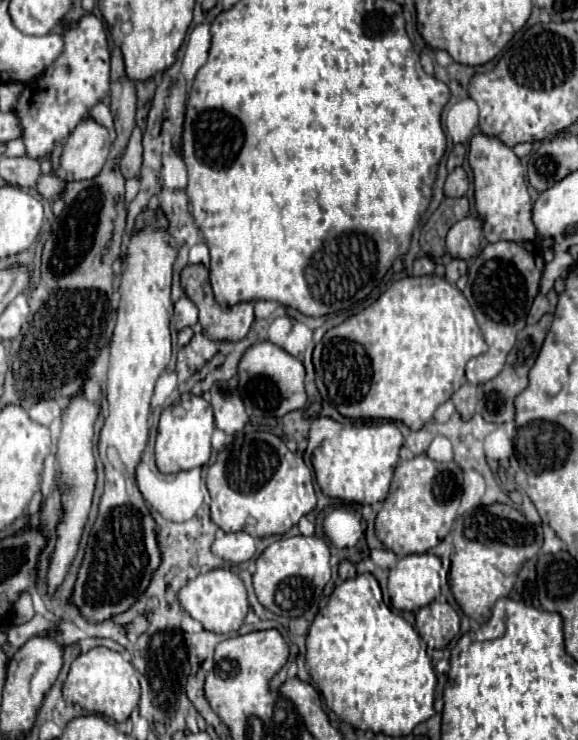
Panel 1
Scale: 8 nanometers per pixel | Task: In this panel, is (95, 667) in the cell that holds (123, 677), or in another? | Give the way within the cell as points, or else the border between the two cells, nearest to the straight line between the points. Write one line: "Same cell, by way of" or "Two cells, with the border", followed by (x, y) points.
Same cell, by way of (109, 675)

